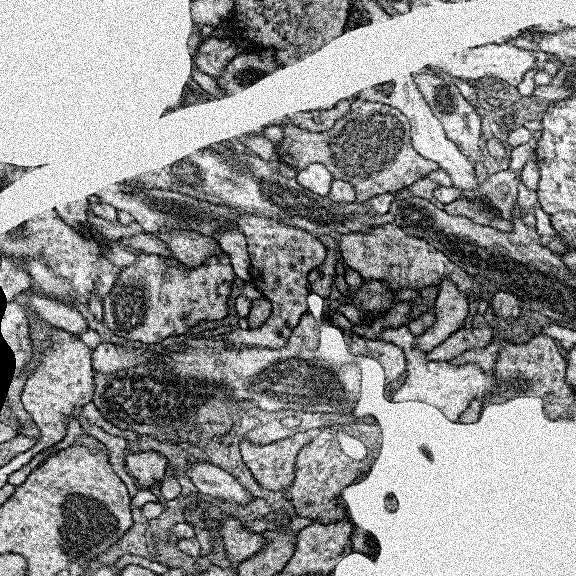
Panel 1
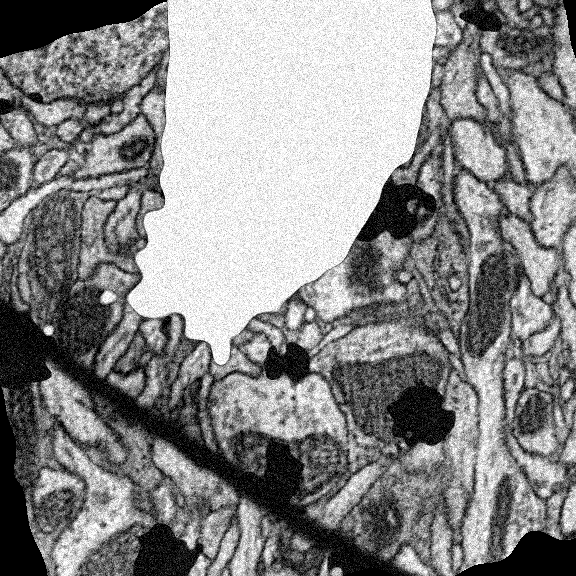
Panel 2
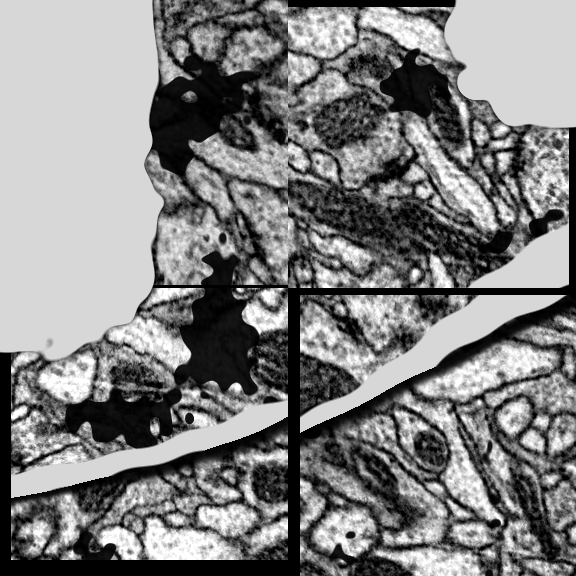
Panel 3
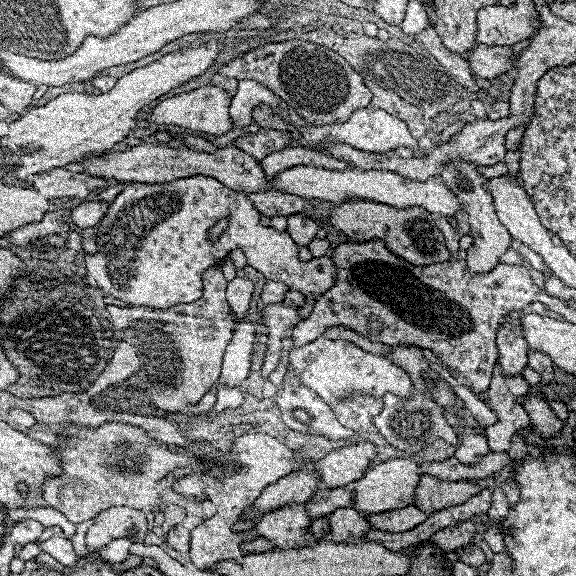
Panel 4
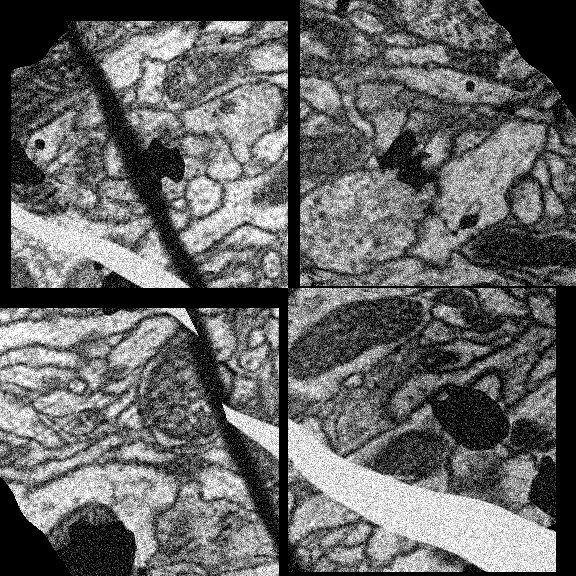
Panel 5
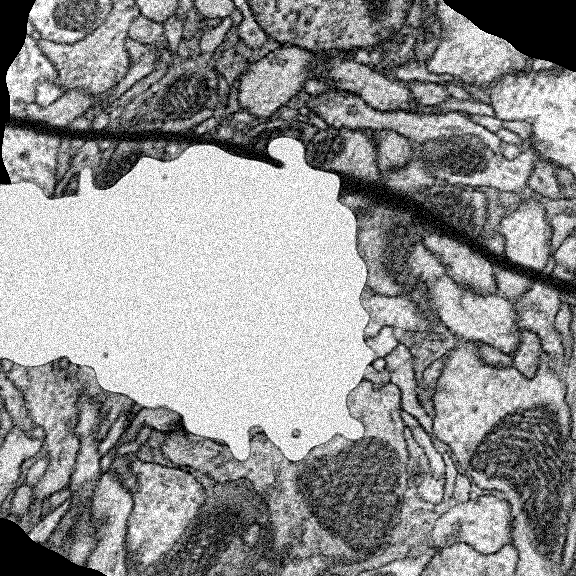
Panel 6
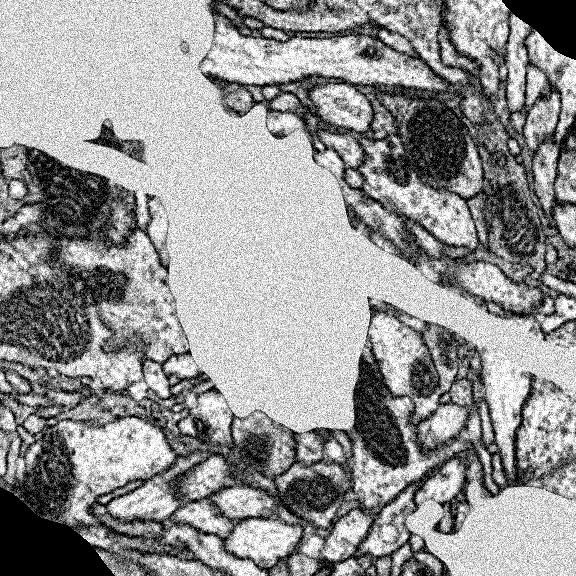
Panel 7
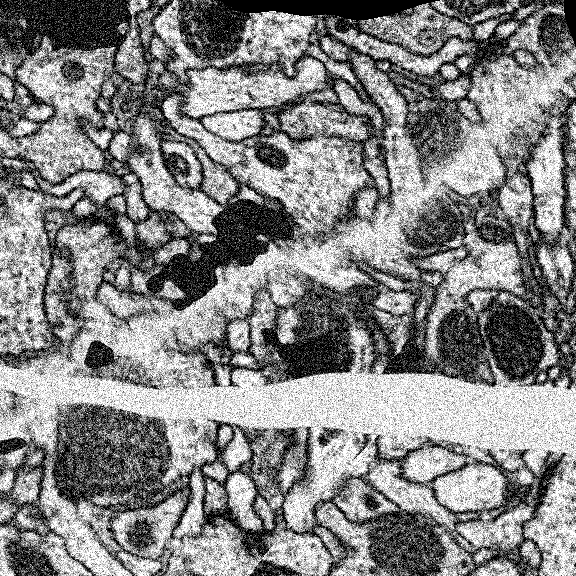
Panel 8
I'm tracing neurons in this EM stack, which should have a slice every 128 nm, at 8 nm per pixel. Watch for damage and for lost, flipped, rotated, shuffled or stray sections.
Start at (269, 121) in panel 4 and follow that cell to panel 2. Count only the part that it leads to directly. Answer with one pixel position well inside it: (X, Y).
(129, 361)

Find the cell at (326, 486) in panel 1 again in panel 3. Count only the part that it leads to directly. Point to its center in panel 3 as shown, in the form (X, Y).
(381, 430)

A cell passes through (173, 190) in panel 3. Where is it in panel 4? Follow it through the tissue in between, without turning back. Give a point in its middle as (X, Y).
(53, 185)

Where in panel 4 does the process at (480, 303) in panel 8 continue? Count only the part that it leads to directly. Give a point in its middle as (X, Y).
(491, 239)

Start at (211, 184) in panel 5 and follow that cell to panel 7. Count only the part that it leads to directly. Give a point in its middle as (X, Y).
(343, 145)

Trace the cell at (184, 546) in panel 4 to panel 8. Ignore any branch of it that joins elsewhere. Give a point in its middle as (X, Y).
(141, 568)

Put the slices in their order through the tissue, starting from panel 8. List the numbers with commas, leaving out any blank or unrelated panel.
8, 6, 7, 4, 2, 5, 3, 1

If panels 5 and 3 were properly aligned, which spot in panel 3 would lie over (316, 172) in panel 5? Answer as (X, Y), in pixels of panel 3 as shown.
(378, 246)

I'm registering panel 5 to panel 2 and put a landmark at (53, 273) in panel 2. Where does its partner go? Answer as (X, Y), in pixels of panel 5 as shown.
(185, 85)

